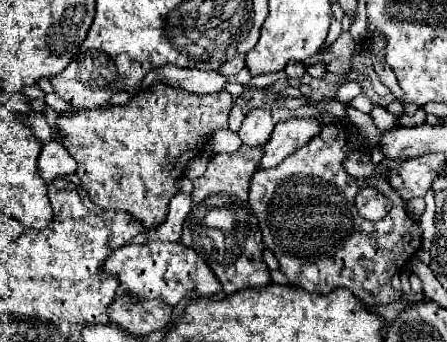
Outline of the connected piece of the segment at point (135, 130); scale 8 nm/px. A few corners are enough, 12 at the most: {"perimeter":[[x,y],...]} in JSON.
{"perimeter":[[153,83],[57,119],[99,207],[165,221],[233,95]]}

